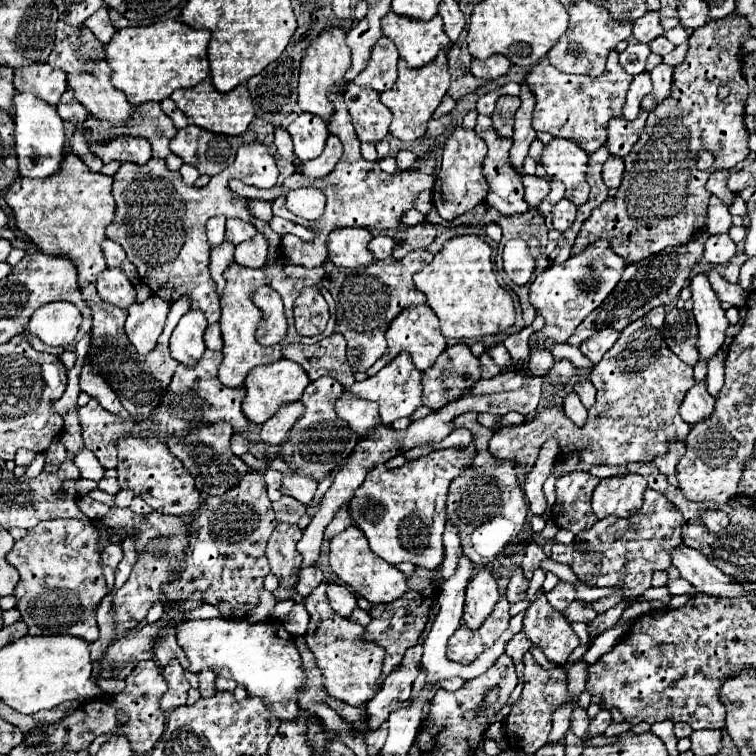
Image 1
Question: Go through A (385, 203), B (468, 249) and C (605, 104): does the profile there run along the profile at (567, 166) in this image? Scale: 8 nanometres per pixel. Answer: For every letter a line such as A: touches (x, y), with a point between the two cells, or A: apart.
A: apart
B: apart
C: touches (573, 143)

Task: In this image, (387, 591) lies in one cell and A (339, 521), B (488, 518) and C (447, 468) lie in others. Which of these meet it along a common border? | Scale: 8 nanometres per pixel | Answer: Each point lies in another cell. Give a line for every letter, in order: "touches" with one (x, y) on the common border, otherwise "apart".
A: touches (340, 532)
B: apart
C: touches (369, 545)

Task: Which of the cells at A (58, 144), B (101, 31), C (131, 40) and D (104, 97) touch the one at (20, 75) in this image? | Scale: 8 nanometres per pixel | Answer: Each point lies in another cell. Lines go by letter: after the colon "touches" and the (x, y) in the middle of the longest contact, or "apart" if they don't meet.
A: touches (37, 96)
B: apart
C: apart
D: touches (60, 69)

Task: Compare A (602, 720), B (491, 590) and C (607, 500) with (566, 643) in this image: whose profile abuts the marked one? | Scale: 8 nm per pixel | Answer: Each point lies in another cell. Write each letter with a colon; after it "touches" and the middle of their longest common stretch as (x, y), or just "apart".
A: apart
B: apart
C: apart

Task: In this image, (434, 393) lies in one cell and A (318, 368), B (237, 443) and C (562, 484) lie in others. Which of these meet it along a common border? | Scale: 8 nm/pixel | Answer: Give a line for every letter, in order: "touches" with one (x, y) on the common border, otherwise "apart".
A: apart
B: apart
C: apart

